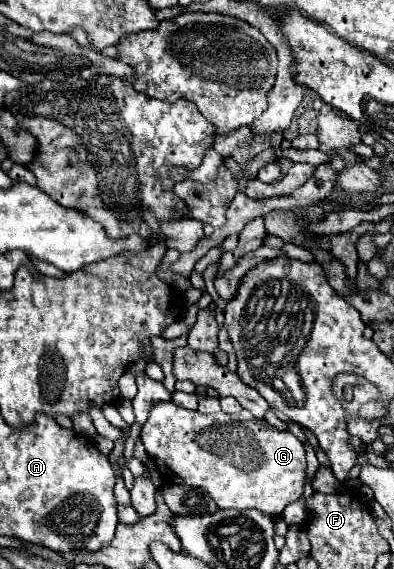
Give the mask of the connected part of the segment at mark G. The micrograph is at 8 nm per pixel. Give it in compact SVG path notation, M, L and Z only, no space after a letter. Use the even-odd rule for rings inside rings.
M172 401L154 403L140 439L164 483L200 487L210 493L220 509L258 509L278 517L288 503L300 499L304 493L306 453L302 441L288 431L270 427L264 419L256 419L250 411L242 411L240 415L228 415L222 411L218 415L204 415L178 407Z

